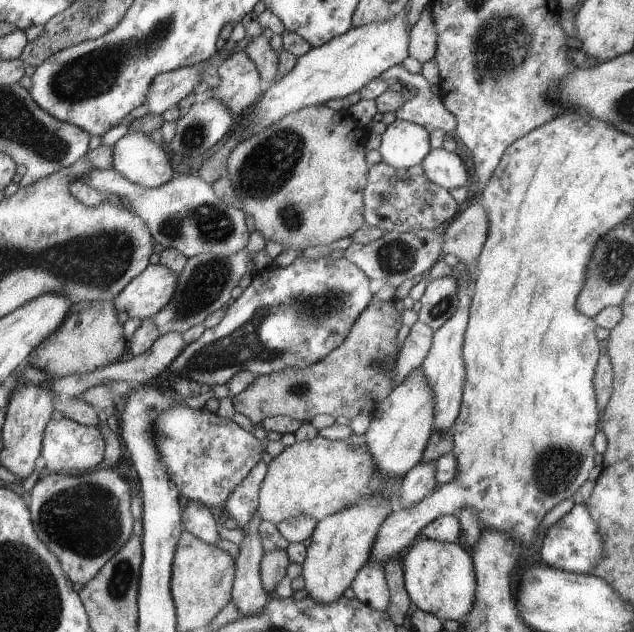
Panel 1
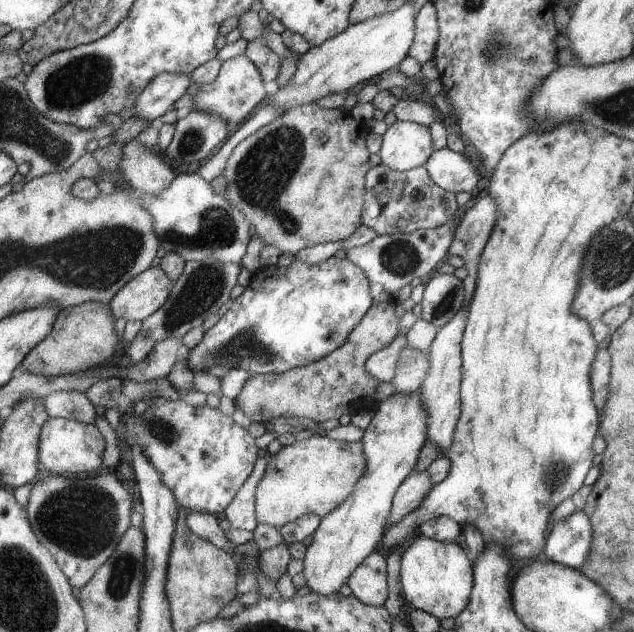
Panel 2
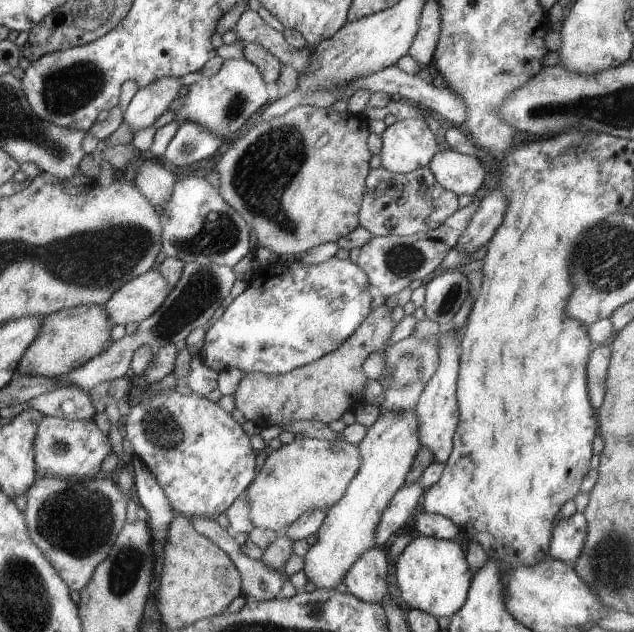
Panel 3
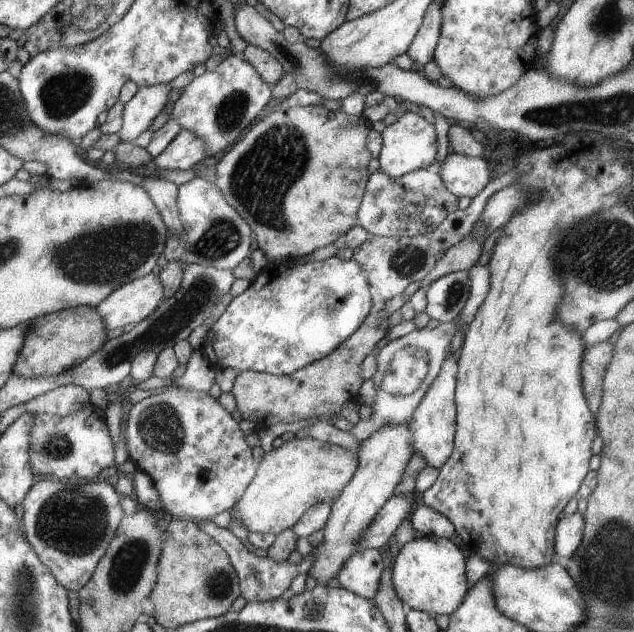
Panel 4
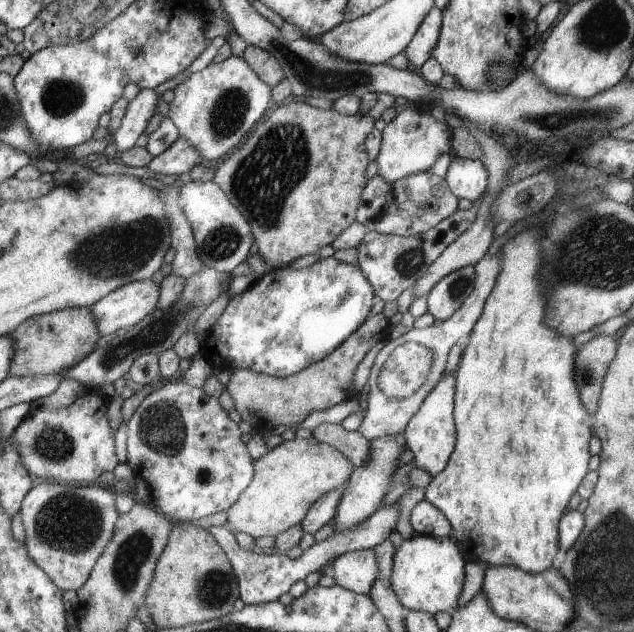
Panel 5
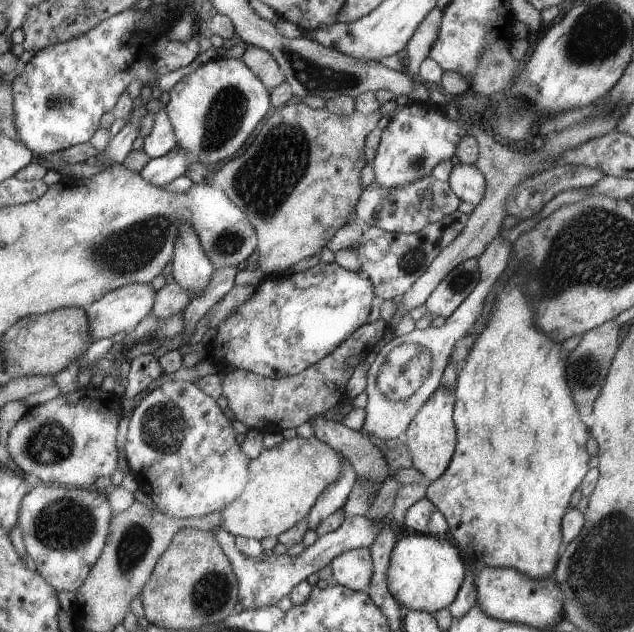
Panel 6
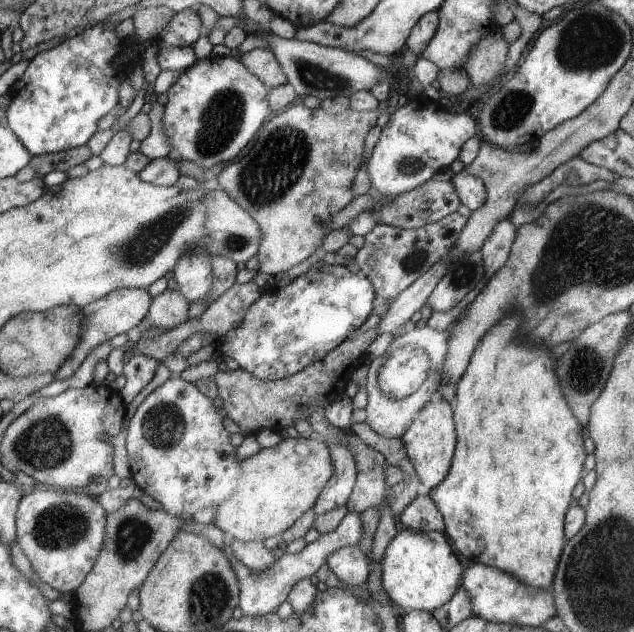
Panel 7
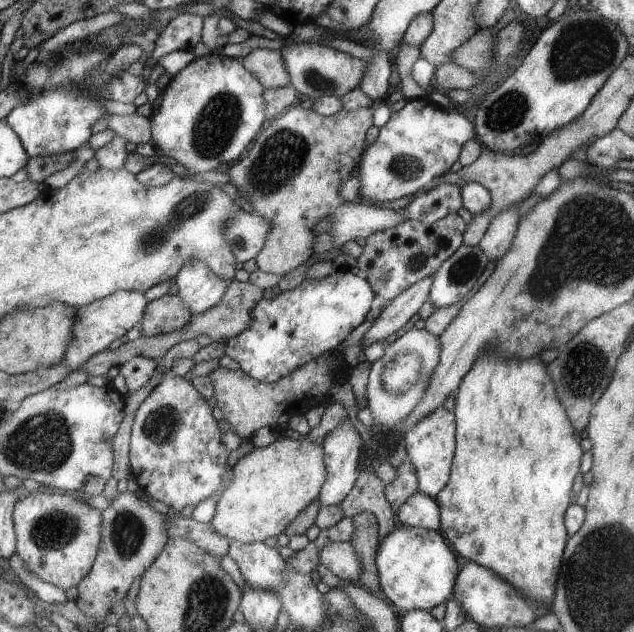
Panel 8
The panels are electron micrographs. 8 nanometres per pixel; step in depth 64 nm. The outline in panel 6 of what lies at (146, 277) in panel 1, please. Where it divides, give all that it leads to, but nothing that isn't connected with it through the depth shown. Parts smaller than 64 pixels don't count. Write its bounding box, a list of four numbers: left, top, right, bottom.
[85,284,156,342]

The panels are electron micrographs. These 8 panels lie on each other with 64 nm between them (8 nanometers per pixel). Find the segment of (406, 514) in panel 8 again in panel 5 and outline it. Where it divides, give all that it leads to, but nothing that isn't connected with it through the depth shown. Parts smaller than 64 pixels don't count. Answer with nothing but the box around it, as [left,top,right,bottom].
[411,500,453,538]

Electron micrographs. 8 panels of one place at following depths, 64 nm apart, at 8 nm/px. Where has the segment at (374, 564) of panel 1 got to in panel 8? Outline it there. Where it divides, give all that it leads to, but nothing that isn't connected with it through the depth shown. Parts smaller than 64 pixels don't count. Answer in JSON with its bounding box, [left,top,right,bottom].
[318,541,362,582]

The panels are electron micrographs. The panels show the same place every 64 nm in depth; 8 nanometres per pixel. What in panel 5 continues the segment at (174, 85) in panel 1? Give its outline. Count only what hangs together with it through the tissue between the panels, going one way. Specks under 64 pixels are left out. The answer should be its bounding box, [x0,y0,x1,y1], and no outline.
[114,89,160,158]

